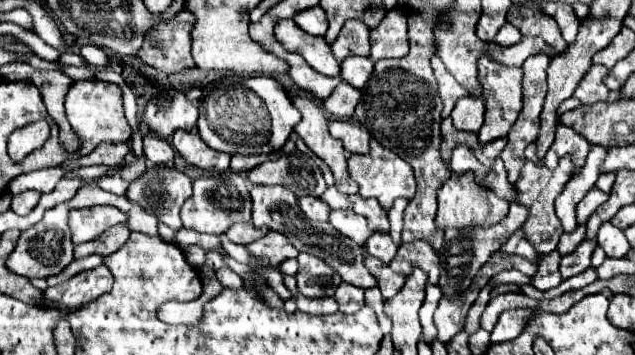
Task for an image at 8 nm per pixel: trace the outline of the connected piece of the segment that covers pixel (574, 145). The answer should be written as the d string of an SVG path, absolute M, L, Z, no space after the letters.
M558 123L556 129L556 141L552 143L552 147L548 149L544 163L558 163L560 157L564 155L572 155L574 159L575 173L578 173L584 166L586 157L591 149L591 144L585 140L582 135L576 135L570 127L564 127L562 123Z

